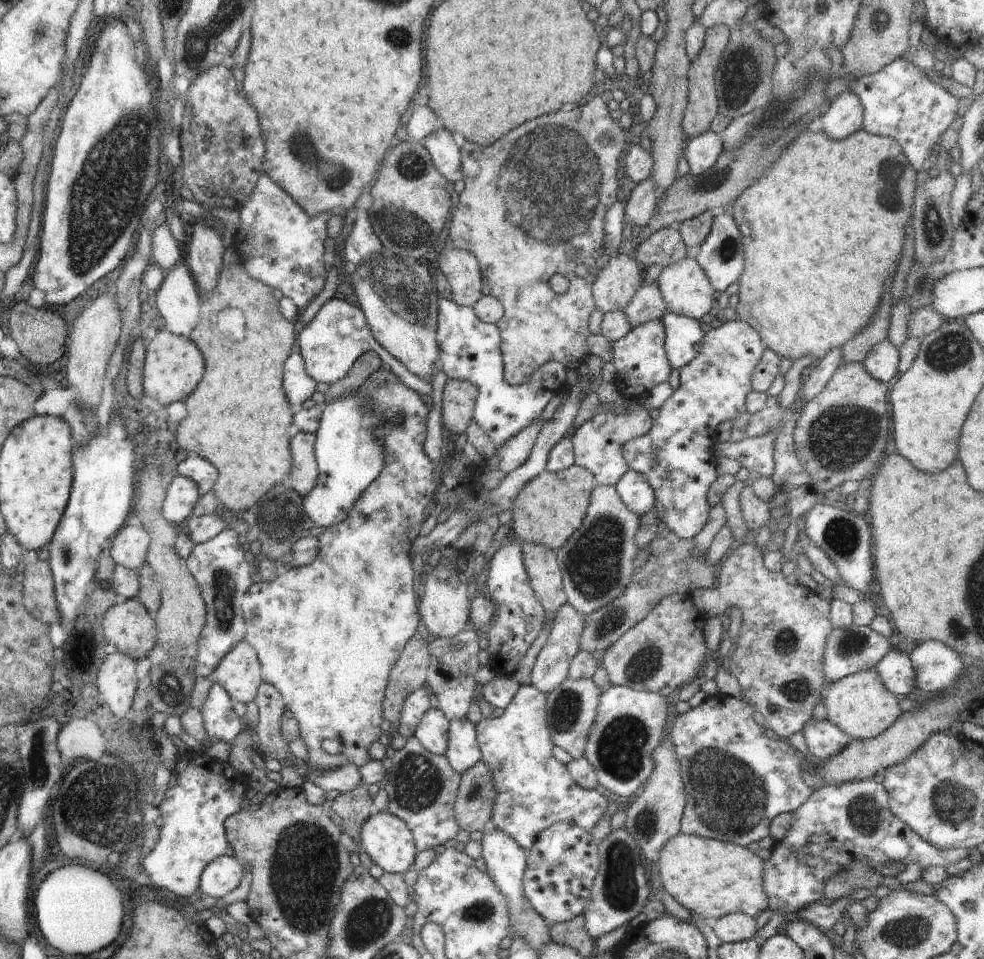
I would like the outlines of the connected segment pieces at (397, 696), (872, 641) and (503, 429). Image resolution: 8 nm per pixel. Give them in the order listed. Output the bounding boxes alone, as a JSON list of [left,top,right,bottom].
[[382,635,429,724],[822,624,892,686],[436,297,568,448]]

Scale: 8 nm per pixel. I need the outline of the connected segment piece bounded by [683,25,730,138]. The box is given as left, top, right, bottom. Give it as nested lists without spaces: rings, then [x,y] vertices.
[[[716,25],[705,29],[705,41],[701,51],[691,60],[688,71],[687,105],[683,114],[683,131],[690,138],[710,130],[710,123],[717,114],[718,97],[715,93],[715,74],[720,64],[724,49],[729,41],[730,28]]]

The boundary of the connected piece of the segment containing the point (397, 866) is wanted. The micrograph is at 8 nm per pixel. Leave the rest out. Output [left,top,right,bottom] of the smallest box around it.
[360,810,417,875]

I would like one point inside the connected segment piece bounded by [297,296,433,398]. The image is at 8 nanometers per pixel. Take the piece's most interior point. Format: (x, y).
(330, 343)

